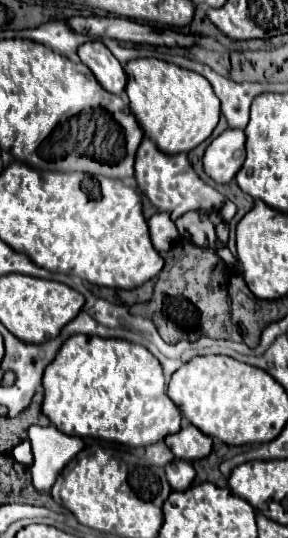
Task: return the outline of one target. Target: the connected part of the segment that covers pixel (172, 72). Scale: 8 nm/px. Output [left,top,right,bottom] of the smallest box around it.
[124,58,220,154]

